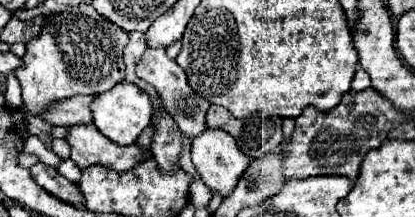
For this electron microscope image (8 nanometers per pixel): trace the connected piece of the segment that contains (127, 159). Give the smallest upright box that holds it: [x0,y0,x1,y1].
[67,123,151,171]

